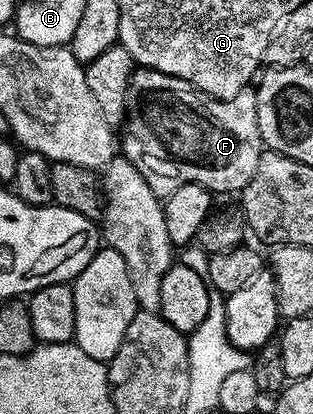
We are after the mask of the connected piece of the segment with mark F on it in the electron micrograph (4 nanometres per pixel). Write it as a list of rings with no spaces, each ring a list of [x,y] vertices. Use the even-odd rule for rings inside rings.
[[[144,68],[134,69],[133,79],[129,81],[124,130],[125,135],[119,138],[120,153],[141,170],[147,184],[151,184],[151,192],[155,192],[162,200],[175,192],[175,188],[188,182],[203,184],[217,196],[236,195],[245,189],[251,176],[255,176],[255,168],[259,168],[259,156],[263,149],[256,89],[240,90],[234,98],[213,98],[207,92],[196,90],[187,80]]]

